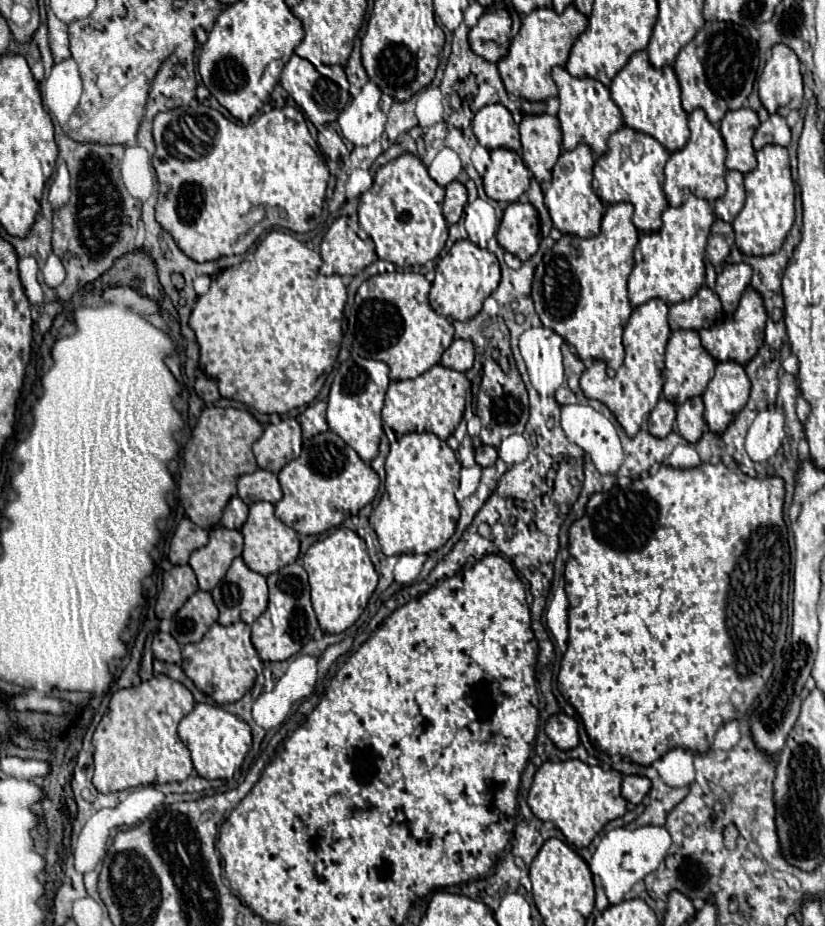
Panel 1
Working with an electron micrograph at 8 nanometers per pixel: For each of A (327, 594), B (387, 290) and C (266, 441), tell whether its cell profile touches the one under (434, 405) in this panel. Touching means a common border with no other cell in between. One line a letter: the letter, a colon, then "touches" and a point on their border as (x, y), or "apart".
A: apart
B: touches (416, 376)
C: apart

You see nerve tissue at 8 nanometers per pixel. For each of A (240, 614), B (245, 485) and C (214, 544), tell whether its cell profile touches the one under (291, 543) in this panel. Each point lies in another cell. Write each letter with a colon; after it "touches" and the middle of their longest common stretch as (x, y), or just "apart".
A: touches (251, 568)
B: touches (264, 501)
C: touches (242, 541)

